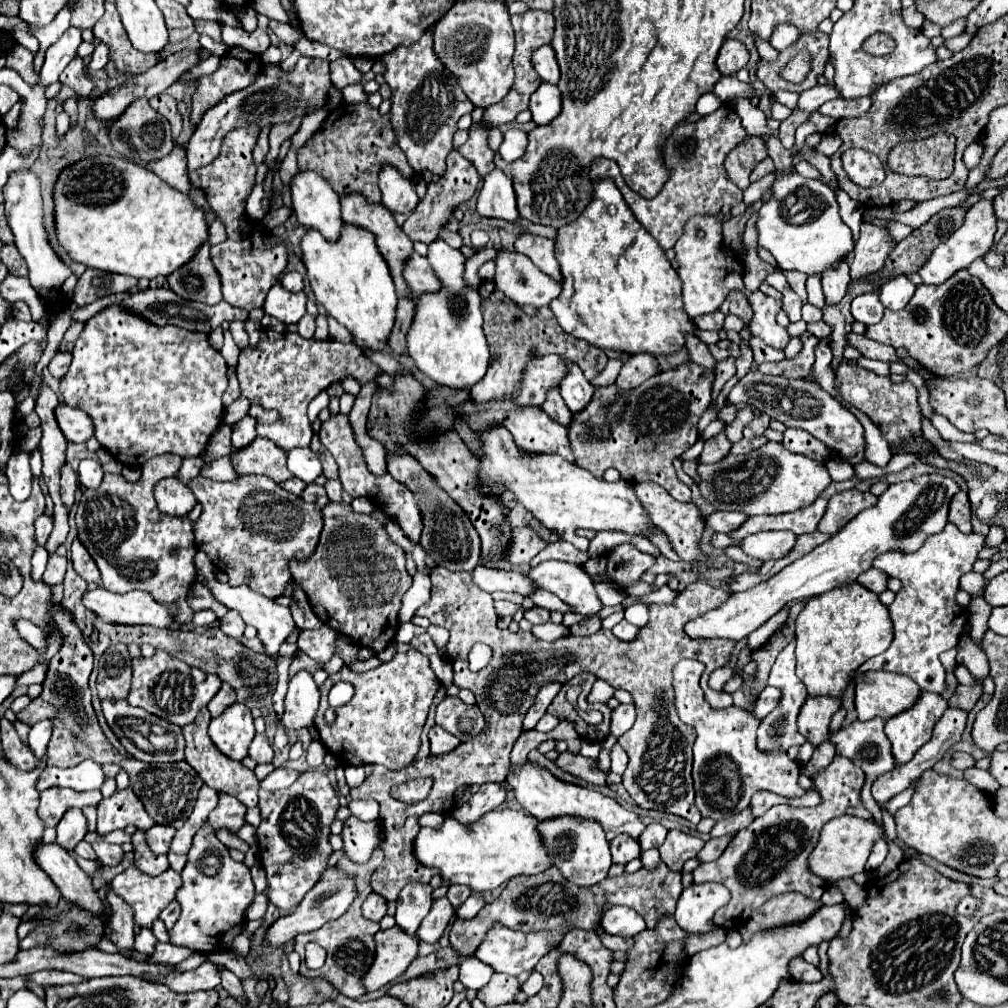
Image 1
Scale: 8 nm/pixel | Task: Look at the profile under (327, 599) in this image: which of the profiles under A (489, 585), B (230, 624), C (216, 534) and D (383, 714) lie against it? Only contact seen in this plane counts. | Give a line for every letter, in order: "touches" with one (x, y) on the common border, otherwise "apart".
A: apart
B: apart
C: touches (312, 551)
D: touches (349, 639)

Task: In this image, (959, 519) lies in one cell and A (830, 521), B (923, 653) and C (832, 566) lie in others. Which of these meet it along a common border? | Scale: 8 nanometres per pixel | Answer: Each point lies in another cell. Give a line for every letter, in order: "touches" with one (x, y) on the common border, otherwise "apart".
A: apart
B: touches (959, 529)
C: touches (949, 505)

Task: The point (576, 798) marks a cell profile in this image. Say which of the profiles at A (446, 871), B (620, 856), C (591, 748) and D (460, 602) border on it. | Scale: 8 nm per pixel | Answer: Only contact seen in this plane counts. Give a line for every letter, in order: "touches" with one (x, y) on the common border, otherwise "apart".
A: touches (531, 814)
B: touches (624, 834)
C: apart
D: touches (507, 771)

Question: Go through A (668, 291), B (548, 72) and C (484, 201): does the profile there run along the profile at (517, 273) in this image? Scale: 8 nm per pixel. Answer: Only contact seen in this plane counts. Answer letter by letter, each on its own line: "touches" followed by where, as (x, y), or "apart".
A: touches (558, 295)
B: apart
C: apart

